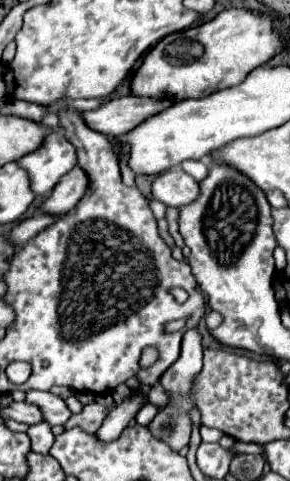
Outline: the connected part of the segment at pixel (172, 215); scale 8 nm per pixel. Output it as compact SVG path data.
M166 208L166 220L168 220L168 226L170 226L170 234L172 238L176 240L176 244L182 248L184 246L184 240L178 232L178 210L176 208Z

